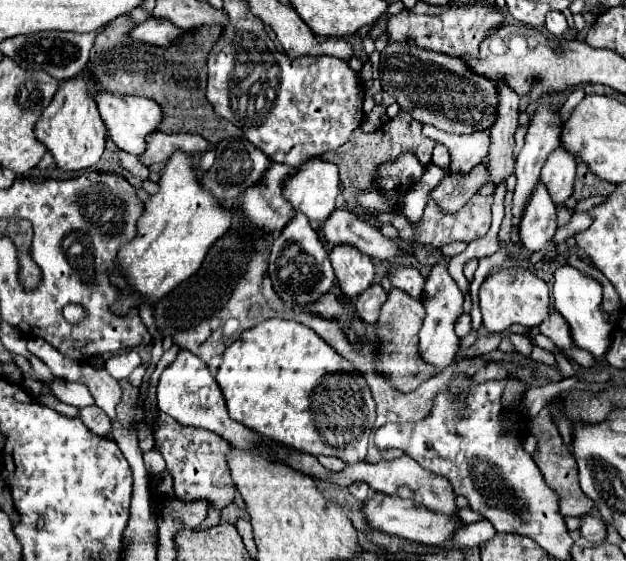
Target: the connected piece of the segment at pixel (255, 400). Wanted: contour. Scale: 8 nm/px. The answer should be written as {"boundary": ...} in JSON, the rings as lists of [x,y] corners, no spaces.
{"boundary":[[[274,317],[244,331],[238,341],[226,347],[216,381],[226,399],[230,417],[234,421],[240,421],[244,427],[260,433],[262,437],[316,457],[330,455],[346,463],[364,461],[368,437],[374,429],[376,419],[370,387],[366,379],[358,377],[356,371],[350,371],[350,363],[340,357],[310,327]]]}

